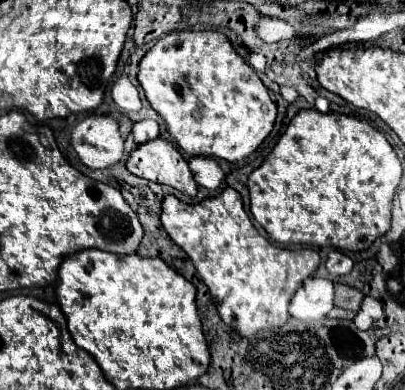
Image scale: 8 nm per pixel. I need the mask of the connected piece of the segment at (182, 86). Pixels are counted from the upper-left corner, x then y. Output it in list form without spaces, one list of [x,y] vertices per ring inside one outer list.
[[[175,31],[161,37],[141,59],[137,81],[145,91],[149,105],[161,115],[167,133],[189,155],[219,157],[225,161],[241,161],[253,153],[271,133],[277,107],[255,69],[235,51],[231,41],[219,31]]]

